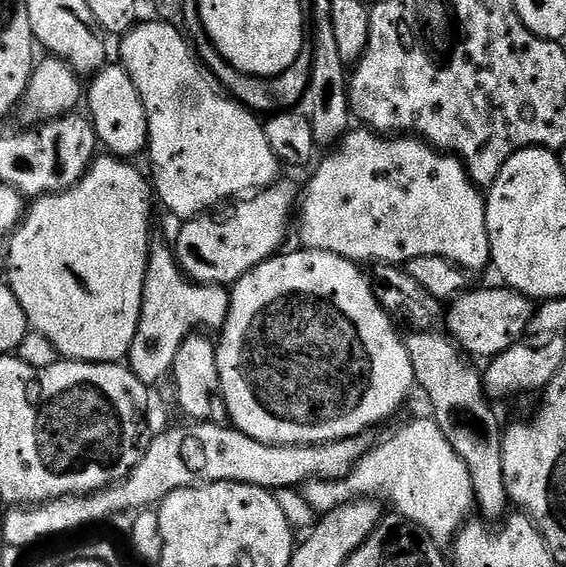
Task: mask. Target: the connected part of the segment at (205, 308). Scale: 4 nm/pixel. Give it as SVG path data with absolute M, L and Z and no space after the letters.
M159 239L152 240L147 270L145 271L145 283L143 284L143 302L141 303L141 319L137 323L137 335L133 335L133 347L129 354L129 368L131 372L141 379L143 384L154 387L162 377L166 378L173 367L173 359L177 359L177 347L185 343L185 339L196 331L218 331L222 329L229 303L230 292L222 285L198 285L184 273L177 263L175 250Z

